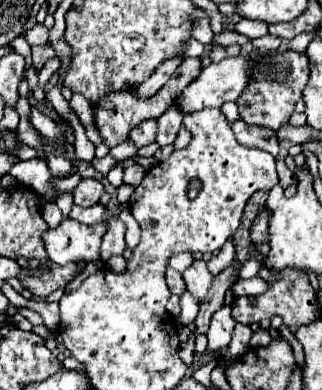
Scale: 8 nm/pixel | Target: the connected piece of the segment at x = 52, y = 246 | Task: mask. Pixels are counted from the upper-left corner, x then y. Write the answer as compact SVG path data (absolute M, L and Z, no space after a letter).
M63 219L59 227L43 233L47 255L57 265L71 261L101 261L101 237L107 225L83 225L73 219Z

